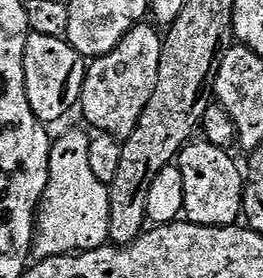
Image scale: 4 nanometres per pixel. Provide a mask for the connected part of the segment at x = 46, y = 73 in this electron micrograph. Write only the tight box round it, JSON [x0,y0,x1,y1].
[24,32,86,122]

